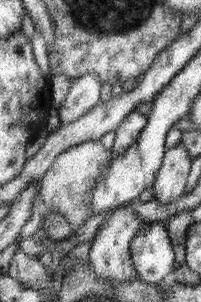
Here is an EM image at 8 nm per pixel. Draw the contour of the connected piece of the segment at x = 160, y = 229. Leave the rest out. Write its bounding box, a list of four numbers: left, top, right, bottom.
[133,224,176,285]

